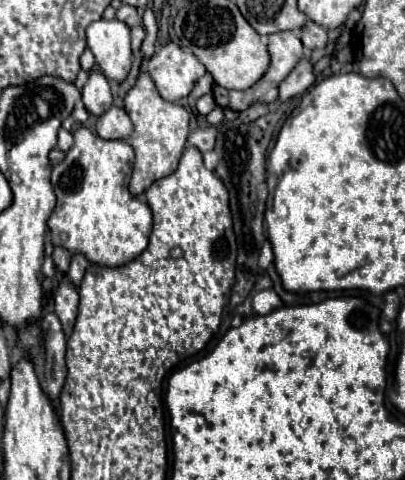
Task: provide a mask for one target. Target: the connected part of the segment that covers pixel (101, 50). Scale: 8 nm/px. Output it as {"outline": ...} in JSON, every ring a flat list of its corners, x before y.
{"outline":[[99,19,87,27,87,45,107,79,121,83,131,69,131,29,119,19]]}

